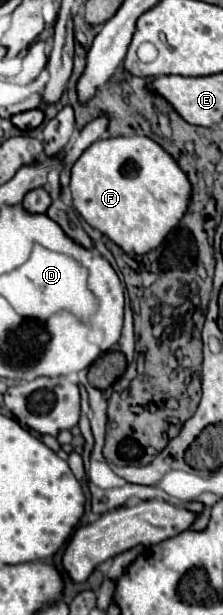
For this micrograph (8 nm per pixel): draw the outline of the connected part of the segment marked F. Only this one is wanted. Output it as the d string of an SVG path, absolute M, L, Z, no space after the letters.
M117 136L93 142L71 170L73 206L83 220L109 236L127 254L157 248L177 226L189 204L189 182L157 142L145 136Z

